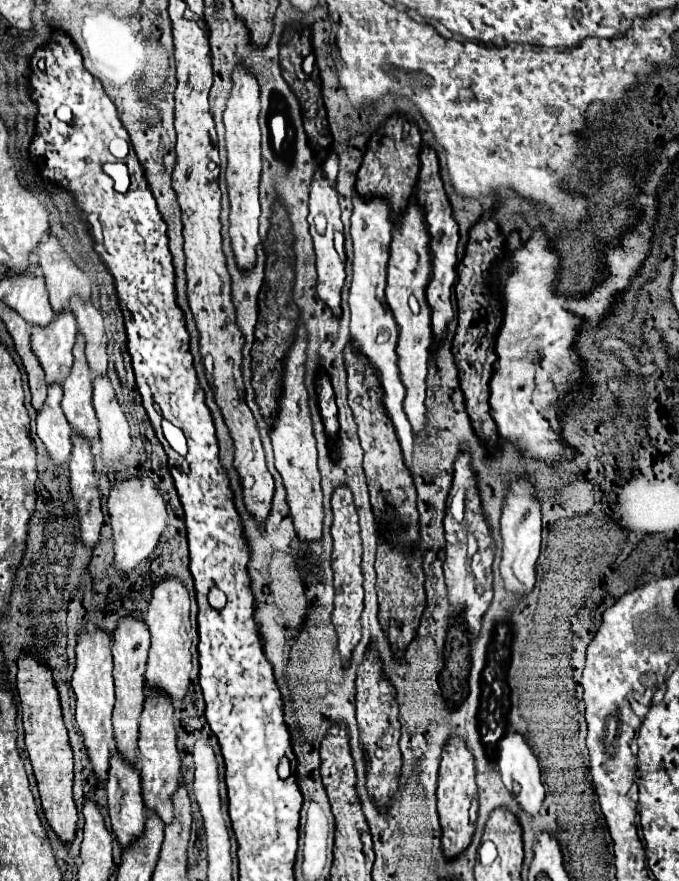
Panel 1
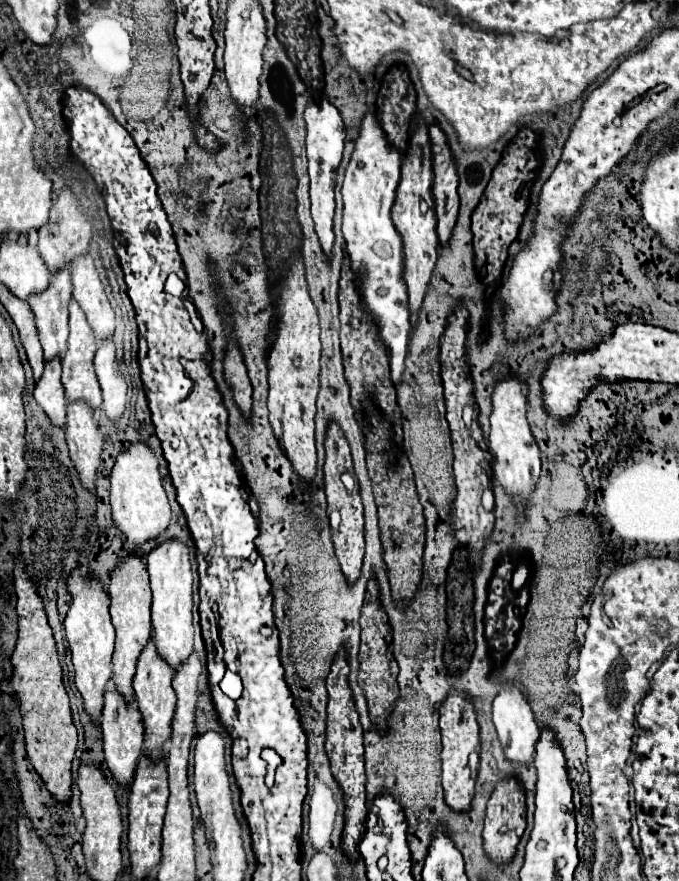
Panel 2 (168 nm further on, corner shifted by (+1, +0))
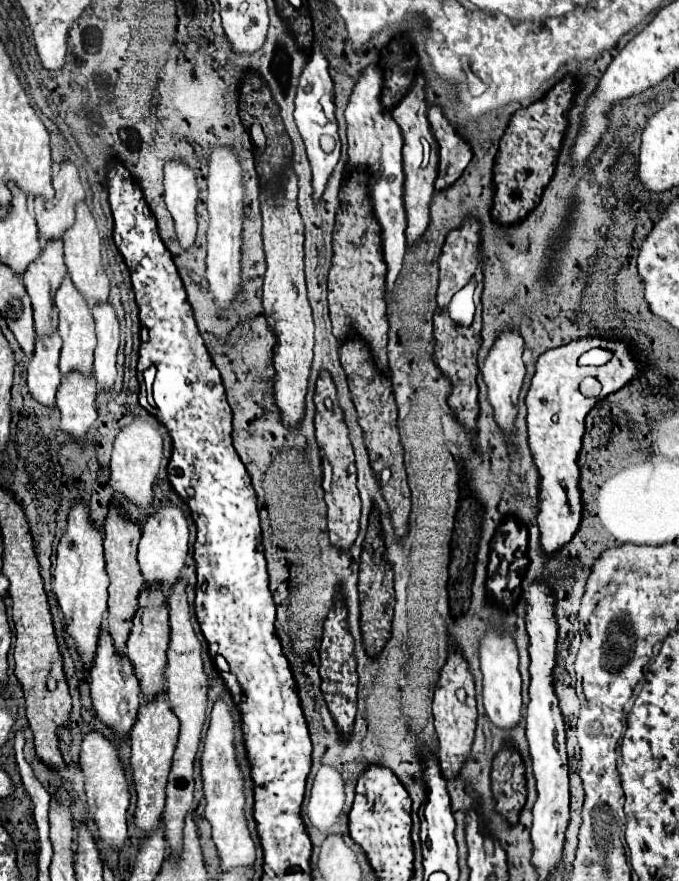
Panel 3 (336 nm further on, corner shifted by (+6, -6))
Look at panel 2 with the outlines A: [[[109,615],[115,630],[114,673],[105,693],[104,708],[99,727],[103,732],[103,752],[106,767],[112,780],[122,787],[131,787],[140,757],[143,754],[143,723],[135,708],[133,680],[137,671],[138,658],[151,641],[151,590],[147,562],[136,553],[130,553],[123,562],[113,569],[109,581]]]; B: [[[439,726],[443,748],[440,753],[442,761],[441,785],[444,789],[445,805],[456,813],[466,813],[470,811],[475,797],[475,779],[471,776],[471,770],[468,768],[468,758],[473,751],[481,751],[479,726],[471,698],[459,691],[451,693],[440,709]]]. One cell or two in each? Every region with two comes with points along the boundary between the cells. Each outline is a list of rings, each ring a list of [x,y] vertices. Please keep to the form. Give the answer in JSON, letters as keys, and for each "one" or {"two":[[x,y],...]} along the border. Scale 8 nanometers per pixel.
{"A":{"two":[[110,685],[125,702],[134,702]]},"B":"one"}

